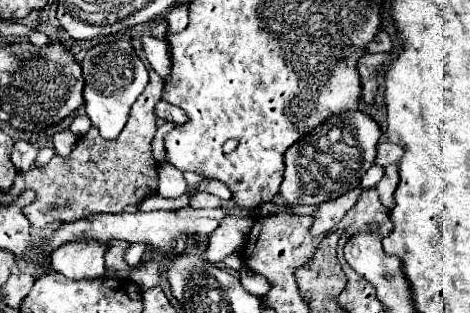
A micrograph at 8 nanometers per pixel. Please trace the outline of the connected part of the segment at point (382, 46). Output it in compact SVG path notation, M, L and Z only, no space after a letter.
M379 32L373 38L373 42L367 46L367 54L373 54L373 52L391 52L391 48L393 48L393 42L391 42L389 34L387 32Z

